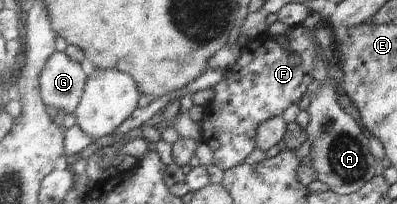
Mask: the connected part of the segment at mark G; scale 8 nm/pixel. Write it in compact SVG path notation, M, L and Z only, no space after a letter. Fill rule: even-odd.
M56 50L40 74L41 96L47 105L74 114L81 105L88 77L78 61Z

